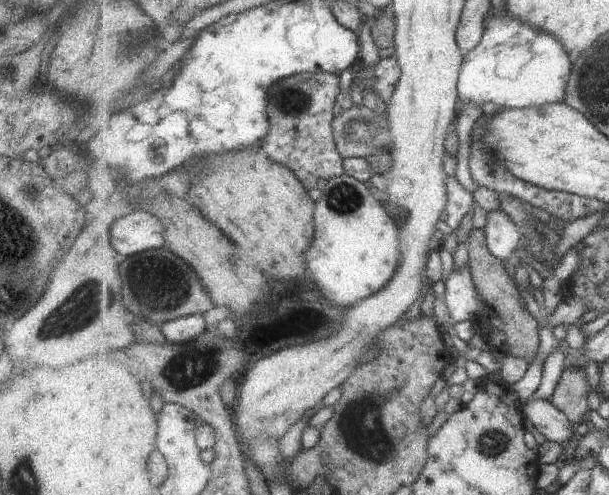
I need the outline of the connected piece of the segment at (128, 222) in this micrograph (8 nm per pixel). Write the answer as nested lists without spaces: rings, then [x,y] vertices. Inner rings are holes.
[[[131,211],[119,220],[111,220],[111,226],[109,241],[122,260],[165,246],[166,226],[149,211]]]

